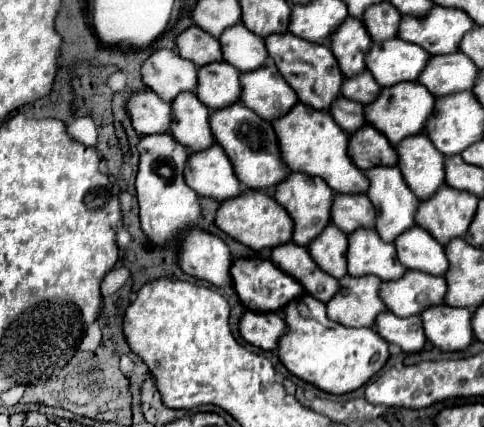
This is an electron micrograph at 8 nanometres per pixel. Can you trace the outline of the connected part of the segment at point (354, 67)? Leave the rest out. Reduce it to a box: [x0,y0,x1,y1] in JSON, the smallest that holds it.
[329,18,371,76]

